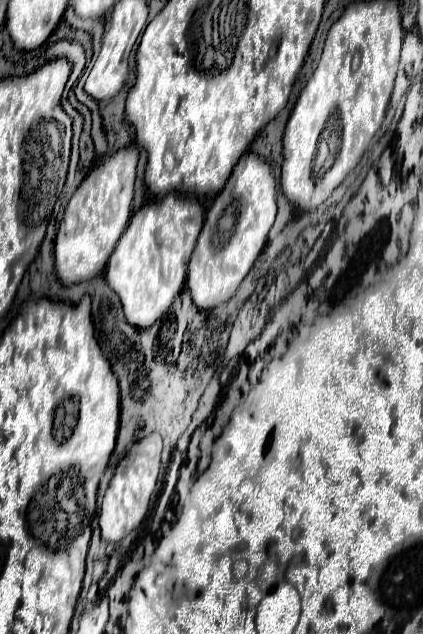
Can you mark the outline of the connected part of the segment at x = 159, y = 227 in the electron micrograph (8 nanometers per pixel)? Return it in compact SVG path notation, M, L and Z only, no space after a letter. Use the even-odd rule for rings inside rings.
M169 194L161 202L149 202L133 214L105 270L105 278L117 292L125 310L125 320L131 326L141 330L151 328L181 294L201 226L201 204L195 198L179 194Z

